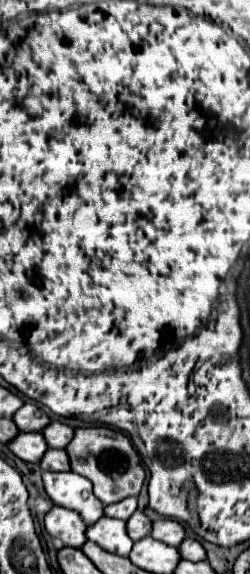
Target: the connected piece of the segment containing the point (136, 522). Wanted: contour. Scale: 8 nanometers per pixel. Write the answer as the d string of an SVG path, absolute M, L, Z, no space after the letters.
M135 510L135 514L127 520L127 534L131 540L141 540L151 532L151 520L141 512Z

